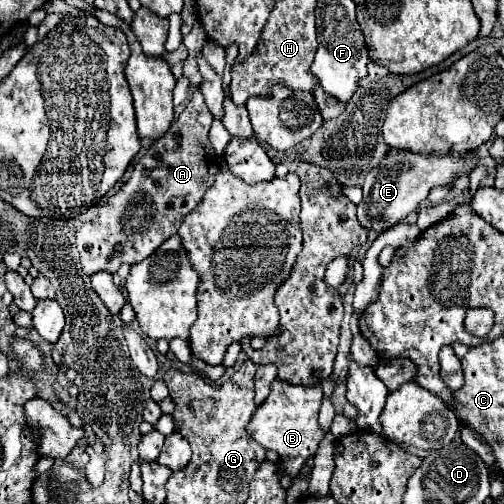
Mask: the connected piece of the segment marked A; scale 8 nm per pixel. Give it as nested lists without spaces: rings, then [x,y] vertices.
[[[195,89],[193,97],[187,101],[187,107],[179,115],[179,119],[173,121],[165,137],[153,141],[149,151],[135,163],[129,181],[115,195],[105,197],[101,205],[93,211],[93,217],[87,223],[83,223],[79,231],[75,231],[75,247],[79,251],[81,265],[87,275],[99,271],[115,273],[123,263],[135,265],[147,259],[151,253],[155,253],[155,249],[159,249],[163,241],[167,241],[171,235],[177,233],[183,217],[201,203],[205,191],[213,185],[215,169],[219,169],[219,157],[209,143],[211,123],[213,117],[203,101],[203,93]]]

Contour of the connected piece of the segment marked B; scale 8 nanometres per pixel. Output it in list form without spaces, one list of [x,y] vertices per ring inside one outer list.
[[[275,379],[271,383],[271,393],[267,401],[257,407],[247,425],[247,433],[265,449],[275,451],[283,461],[285,473],[291,477],[295,477],[305,465],[305,461],[317,453],[319,441],[325,435],[317,423],[321,399],[323,399],[321,385],[301,387],[301,385],[287,385],[285,381]]]

